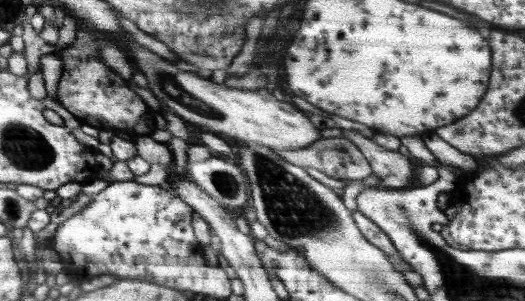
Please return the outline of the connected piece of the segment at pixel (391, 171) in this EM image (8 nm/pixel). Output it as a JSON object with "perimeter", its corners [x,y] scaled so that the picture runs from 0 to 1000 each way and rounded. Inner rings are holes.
{"perimeter":[[[651,429],[655,458],[669,465],[709,551],[709,575],[722,585],[718,618],[770,628],[794,611],[794,548],[785,525],[758,502],[739,498],[686,439]]]}

